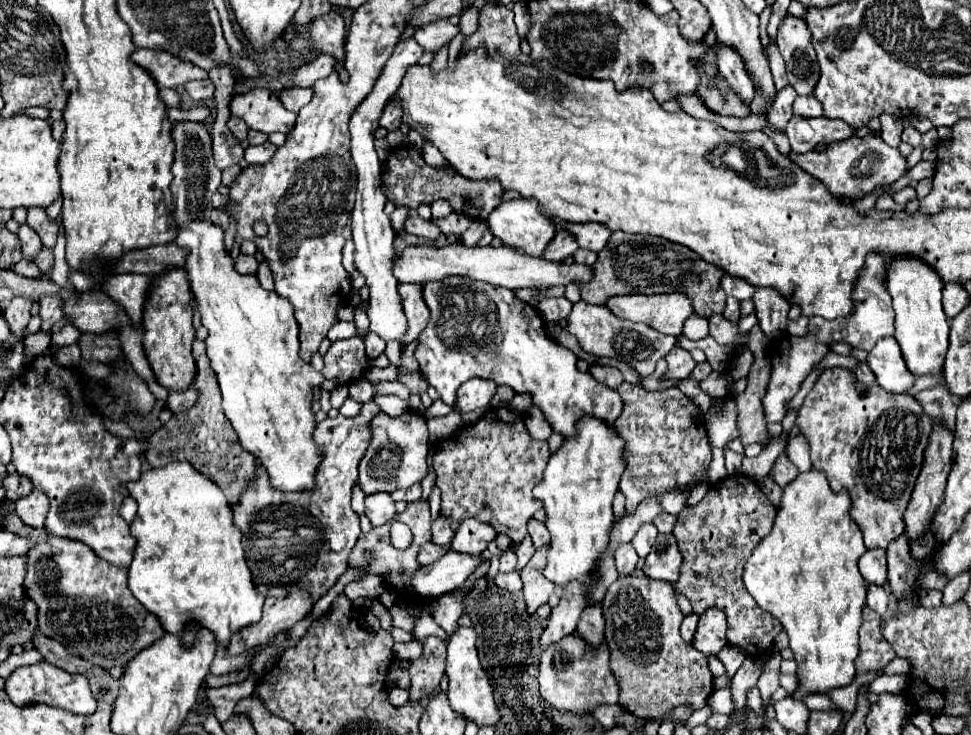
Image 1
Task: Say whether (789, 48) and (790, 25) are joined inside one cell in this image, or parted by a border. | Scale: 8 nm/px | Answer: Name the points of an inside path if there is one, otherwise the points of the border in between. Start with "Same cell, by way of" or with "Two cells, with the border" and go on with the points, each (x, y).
Same cell, by way of (790, 37)

